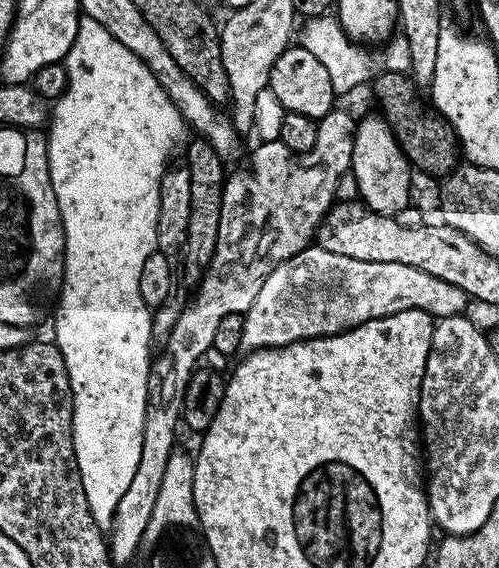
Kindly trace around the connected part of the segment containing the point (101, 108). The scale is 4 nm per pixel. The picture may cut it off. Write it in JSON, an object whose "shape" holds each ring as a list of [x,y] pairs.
{"shape":[[[85,16],[78,19],[76,40],[72,40],[72,48],[64,59],[67,72],[67,86],[61,96],[53,103],[52,121],[48,126],[48,164],[50,165],[50,179],[52,192],[56,192],[56,200],[60,208],[60,216],[64,224],[66,237],[66,267],[62,273],[62,289],[56,302],[54,318],[54,335],[52,341],[58,351],[64,356],[64,364],[68,368],[70,387],[74,393],[74,415],[72,428],[74,429],[74,451],[76,464],[80,472],[80,480],[84,484],[84,496],[88,496],[88,508],[92,516],[99,523],[106,524],[113,519],[116,506],[120,504],[120,496],[128,492],[128,484],[132,484],[132,476],[136,476],[136,468],[140,464],[140,444],[143,438],[142,412],[148,396],[148,380],[152,365],[150,342],[154,333],[154,320],[151,307],[144,304],[144,296],[140,296],[140,271],[144,269],[144,260],[156,253],[156,220],[160,216],[160,184],[166,175],[170,153],[178,142],[178,137],[184,129],[184,121],[176,103],[169,98],[165,88],[157,82],[153,71],[142,62],[140,56],[120,44],[111,32],[106,31],[96,20]]]}

